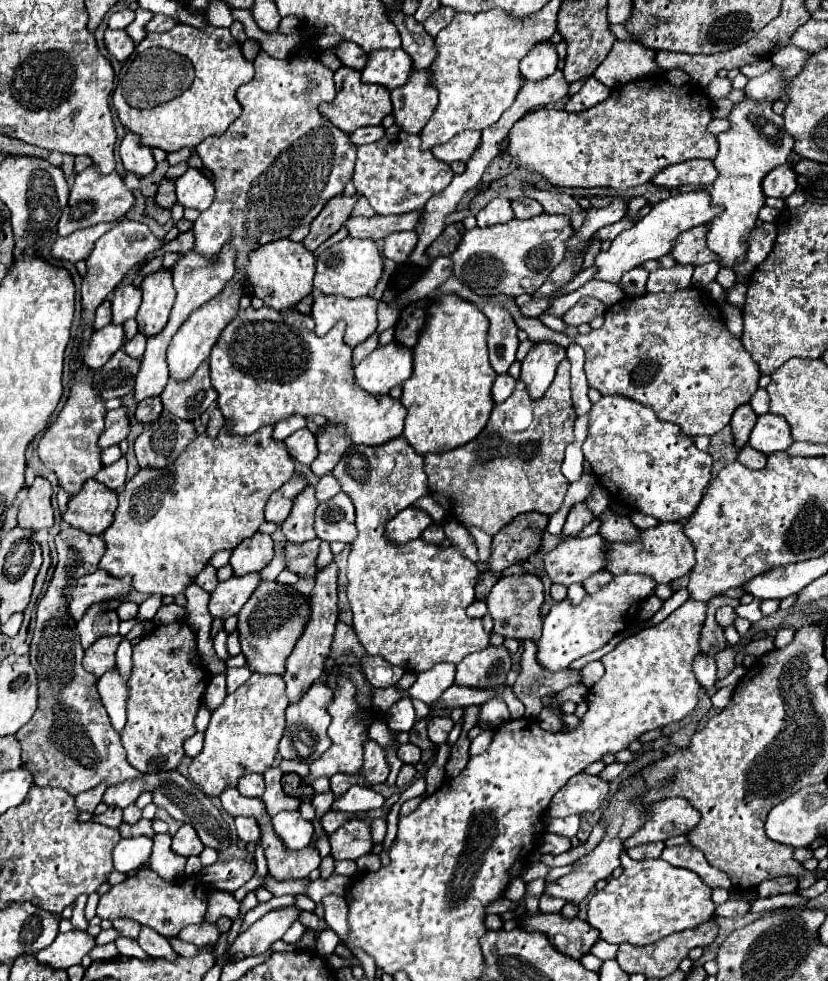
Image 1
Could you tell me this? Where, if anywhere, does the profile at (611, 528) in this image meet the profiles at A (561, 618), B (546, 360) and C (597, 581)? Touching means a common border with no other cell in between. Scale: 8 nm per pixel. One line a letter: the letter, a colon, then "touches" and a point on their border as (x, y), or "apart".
A: apart
B: apart
C: apart

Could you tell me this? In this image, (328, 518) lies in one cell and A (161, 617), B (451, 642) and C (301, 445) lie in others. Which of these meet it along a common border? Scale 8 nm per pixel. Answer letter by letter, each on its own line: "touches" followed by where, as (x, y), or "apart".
A: apart
B: touches (355, 514)
C: apart

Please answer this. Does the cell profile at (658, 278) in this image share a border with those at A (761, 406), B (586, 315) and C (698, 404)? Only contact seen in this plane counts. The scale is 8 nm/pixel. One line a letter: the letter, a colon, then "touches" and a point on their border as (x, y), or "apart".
A: apart
B: apart
C: touches (669, 292)

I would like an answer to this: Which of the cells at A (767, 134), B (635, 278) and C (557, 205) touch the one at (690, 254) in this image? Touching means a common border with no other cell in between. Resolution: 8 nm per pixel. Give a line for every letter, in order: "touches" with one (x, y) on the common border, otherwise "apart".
A: touches (709, 247)
B: apart
C: apart

